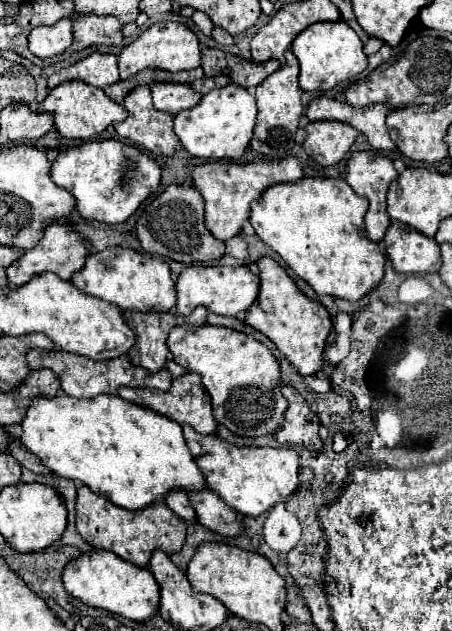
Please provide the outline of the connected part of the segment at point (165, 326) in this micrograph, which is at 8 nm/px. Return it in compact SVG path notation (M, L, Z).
M195 308L193 314L189 316L179 316L173 312L133 312L127 310L123 312L125 322L129 328L135 332L135 344L129 350L129 358L135 366L145 368L147 372L159 372L165 368L169 360L169 350L167 350L167 334L175 324L205 324L207 310L205 308Z

